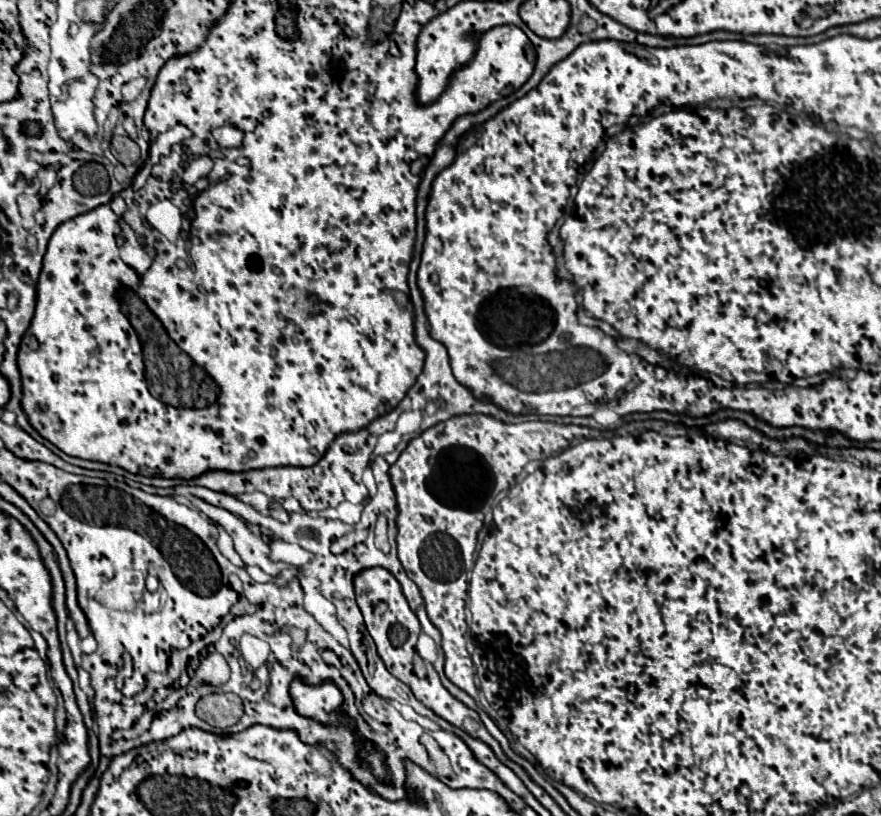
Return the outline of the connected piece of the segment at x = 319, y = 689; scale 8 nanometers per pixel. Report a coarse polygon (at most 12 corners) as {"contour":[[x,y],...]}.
{"contour":[[332,681],[290,683],[296,713],[354,729],[340,711],[344,695]]}

